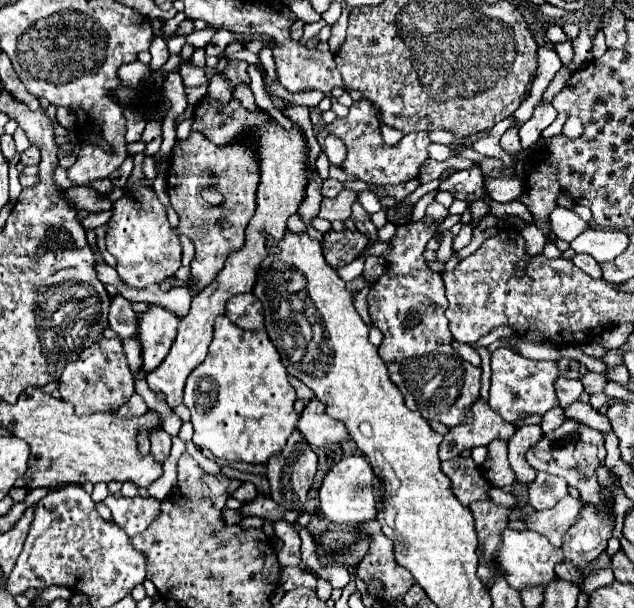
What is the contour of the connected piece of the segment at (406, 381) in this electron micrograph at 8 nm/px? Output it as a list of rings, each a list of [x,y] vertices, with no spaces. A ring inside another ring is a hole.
[[[424,216],[418,222],[398,226],[390,240],[390,252],[382,254],[388,264],[386,272],[372,284],[368,292],[368,308],[372,324],[384,334],[378,354],[386,362],[392,382],[404,394],[408,408],[420,410],[426,420],[436,418],[452,428],[460,424],[460,420],[472,420],[470,406],[480,396],[482,370],[466,360],[460,360],[458,352],[452,348],[452,334],[444,316],[444,310],[448,308],[444,282],[438,272],[428,268],[424,258],[428,240],[440,234],[440,222],[442,220]],[[456,370],[462,372],[462,378],[450,386],[442,398],[438,398],[442,380]]]

